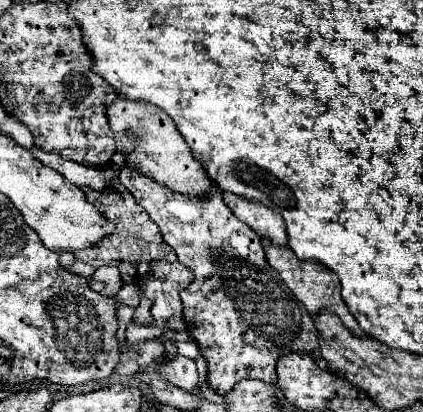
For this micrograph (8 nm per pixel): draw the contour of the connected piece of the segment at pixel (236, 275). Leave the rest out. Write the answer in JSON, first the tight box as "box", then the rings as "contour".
{"box":[119,166,319,394],"contour":[[[123,166],[119,180],[135,196],[137,204],[147,210],[149,218],[153,218],[153,222],[161,228],[163,240],[177,252],[179,262],[195,274],[195,280],[181,292],[183,320],[207,360],[207,386],[213,392],[225,394],[243,378],[259,378],[267,384],[277,384],[275,362],[279,356],[297,350],[313,352],[319,348],[319,330],[313,318],[291,294],[279,272],[265,260],[261,238],[247,224],[239,222],[231,210],[227,210],[219,190],[213,190],[207,198],[191,198],[157,186],[155,182],[149,182],[147,176],[141,176],[137,170],[127,166]]]}

